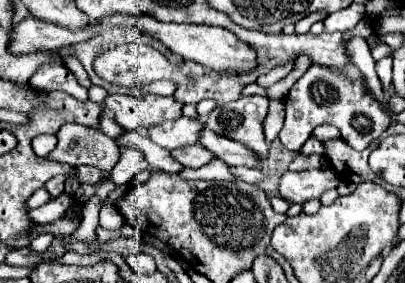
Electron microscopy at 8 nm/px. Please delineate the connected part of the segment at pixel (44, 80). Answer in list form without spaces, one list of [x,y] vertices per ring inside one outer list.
[[[44,65],[38,69],[38,73],[30,79],[30,85],[38,91],[64,91],[68,95],[76,95],[78,101],[88,99],[88,89],[78,85],[76,77],[68,73],[62,65]]]

